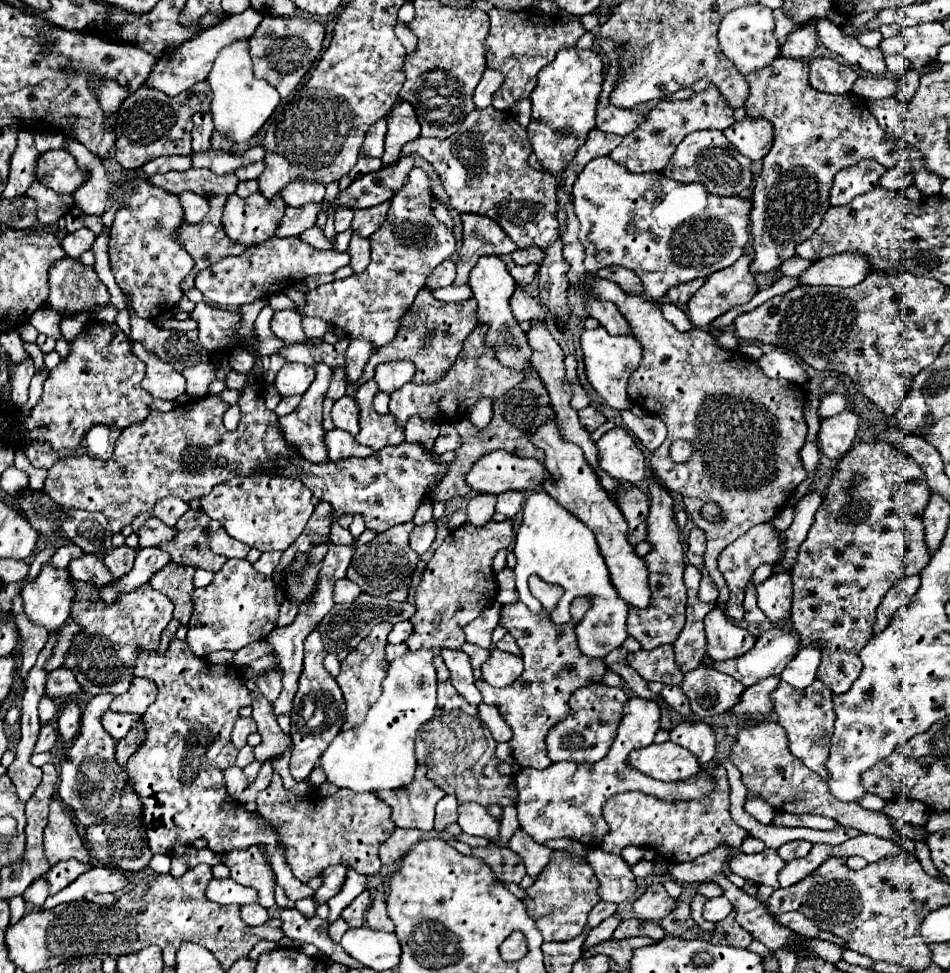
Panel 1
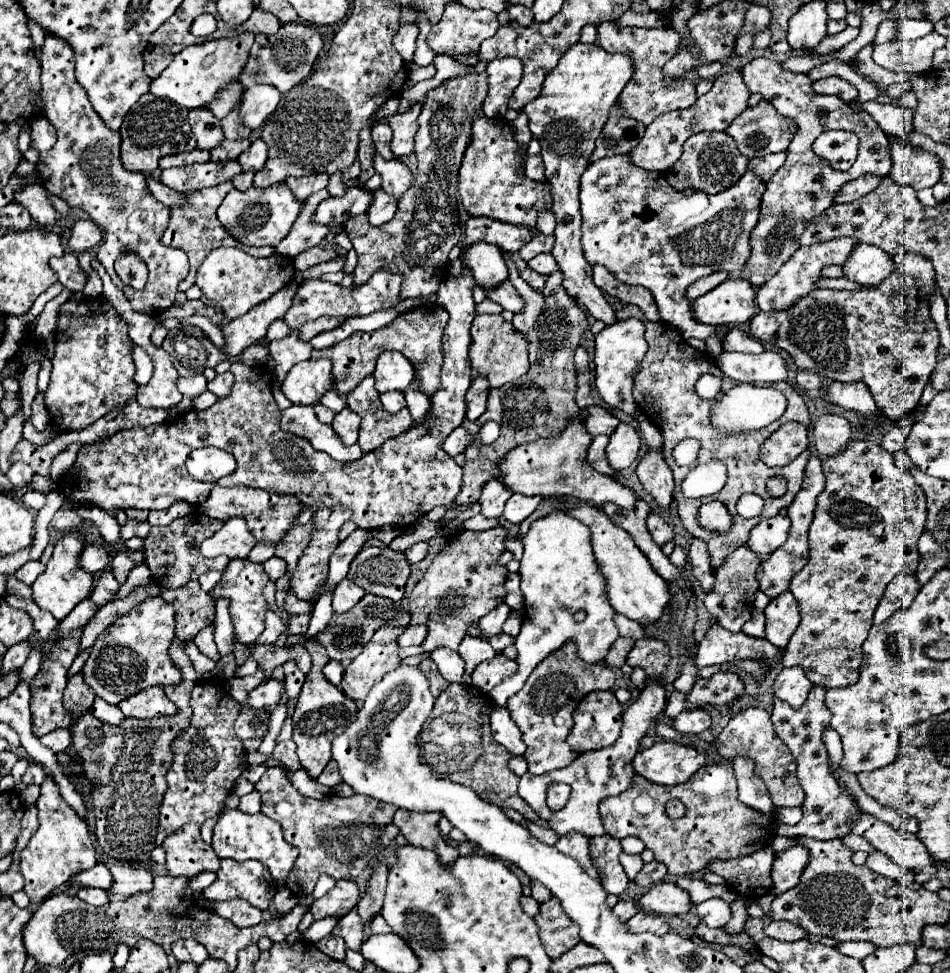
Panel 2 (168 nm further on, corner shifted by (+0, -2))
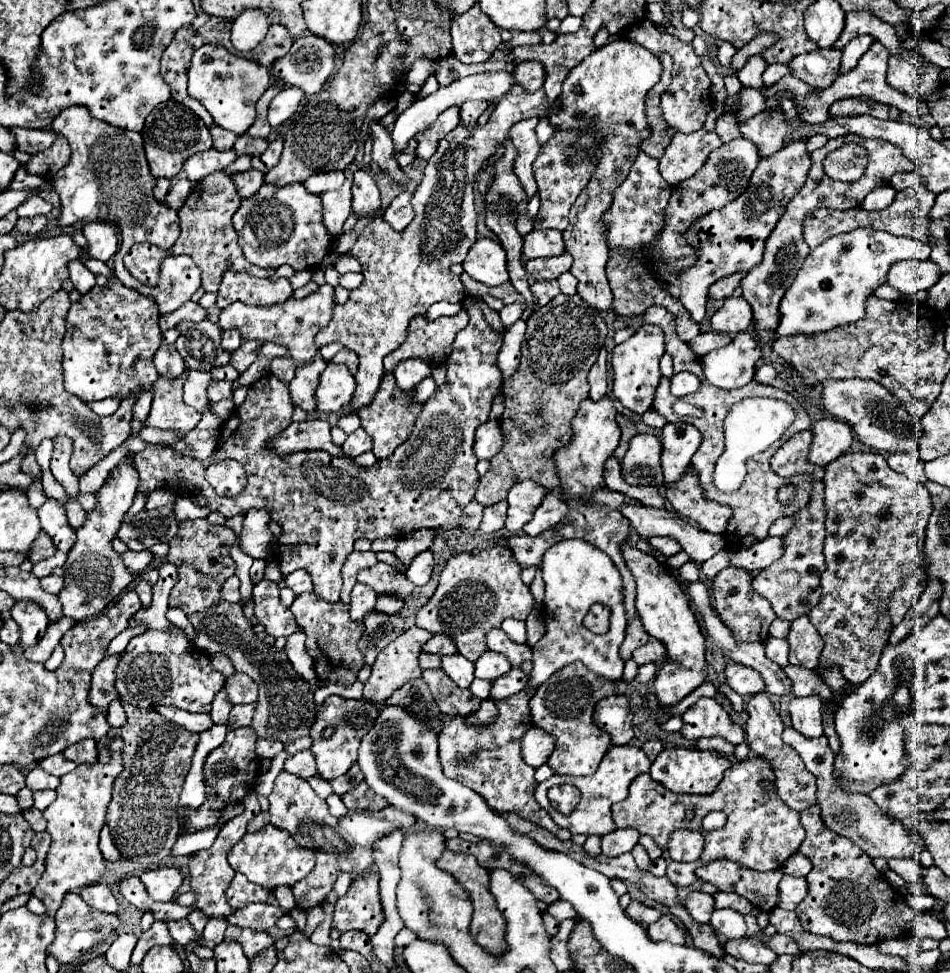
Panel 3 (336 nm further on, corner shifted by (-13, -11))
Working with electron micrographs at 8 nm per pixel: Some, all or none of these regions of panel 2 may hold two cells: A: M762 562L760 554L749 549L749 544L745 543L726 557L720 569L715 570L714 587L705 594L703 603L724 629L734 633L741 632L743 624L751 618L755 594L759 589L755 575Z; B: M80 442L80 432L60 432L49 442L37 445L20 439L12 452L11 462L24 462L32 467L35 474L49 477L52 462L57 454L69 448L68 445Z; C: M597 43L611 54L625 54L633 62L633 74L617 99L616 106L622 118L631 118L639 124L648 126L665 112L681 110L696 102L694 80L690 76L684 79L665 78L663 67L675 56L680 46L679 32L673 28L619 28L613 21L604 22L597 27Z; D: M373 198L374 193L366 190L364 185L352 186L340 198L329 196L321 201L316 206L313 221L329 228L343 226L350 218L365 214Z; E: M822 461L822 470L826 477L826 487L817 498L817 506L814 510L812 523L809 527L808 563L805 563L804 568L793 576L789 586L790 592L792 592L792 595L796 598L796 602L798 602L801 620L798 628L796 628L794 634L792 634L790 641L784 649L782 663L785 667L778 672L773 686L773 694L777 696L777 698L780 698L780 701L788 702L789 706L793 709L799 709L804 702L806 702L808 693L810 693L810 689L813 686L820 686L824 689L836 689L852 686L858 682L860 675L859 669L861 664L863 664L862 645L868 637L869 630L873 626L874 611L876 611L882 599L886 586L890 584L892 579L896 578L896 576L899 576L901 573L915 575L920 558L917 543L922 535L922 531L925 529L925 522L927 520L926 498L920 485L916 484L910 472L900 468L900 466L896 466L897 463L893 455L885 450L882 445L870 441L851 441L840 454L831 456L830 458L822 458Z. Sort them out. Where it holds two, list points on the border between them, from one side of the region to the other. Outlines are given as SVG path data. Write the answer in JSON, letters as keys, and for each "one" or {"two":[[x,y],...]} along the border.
{"A":"one","B":"one","C":"one","D":"one","E":{"two":[[785,667],[798,665],[813,685]]}}

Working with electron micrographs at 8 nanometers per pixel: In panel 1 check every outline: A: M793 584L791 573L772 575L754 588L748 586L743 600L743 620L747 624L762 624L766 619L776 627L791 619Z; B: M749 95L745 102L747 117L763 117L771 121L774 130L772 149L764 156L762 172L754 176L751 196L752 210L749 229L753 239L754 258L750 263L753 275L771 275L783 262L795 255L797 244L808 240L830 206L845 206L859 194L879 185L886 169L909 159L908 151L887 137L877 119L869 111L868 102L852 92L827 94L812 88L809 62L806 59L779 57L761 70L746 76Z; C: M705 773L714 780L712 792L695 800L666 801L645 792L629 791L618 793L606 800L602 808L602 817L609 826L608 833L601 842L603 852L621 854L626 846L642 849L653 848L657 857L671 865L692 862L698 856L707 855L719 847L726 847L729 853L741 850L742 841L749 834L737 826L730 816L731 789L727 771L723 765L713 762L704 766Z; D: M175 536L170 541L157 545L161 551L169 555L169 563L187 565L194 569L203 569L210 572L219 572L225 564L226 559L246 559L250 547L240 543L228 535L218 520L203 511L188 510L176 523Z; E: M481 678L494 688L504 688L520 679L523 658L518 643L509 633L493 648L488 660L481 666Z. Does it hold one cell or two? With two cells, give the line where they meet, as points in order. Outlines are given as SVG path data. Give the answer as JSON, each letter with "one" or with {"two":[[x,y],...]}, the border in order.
{"A":{"two":[[757,587],[756,603],[767,618]]},"B":{"two":[[886,168],[869,158],[842,168],[833,177],[829,188],[828,201],[831,204]]},"C":"one","D":{"two":[[220,527],[208,537],[207,547],[226,558]]},"E":{"two":[[494,647],[507,651],[520,656]]}}

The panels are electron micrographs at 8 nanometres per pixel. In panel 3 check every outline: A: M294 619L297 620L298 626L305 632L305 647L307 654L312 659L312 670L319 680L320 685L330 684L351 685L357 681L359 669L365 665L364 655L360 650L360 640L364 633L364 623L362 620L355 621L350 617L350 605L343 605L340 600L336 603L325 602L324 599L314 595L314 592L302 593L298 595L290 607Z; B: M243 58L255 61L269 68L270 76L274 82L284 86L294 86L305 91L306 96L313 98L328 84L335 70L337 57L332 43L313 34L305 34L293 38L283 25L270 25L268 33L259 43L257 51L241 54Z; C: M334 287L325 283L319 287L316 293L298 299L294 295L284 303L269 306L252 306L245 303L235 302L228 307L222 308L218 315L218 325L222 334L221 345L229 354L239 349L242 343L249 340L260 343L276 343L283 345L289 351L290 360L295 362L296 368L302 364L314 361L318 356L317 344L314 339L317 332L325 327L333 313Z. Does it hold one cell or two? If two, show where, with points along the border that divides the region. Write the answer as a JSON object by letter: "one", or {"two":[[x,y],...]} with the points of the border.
{"A":"one","B":{"two":[[294,38],[287,52],[269,68]]},"C":{"two":[[221,332],[226,329],[233,329],[240,334],[242,342]]}}

